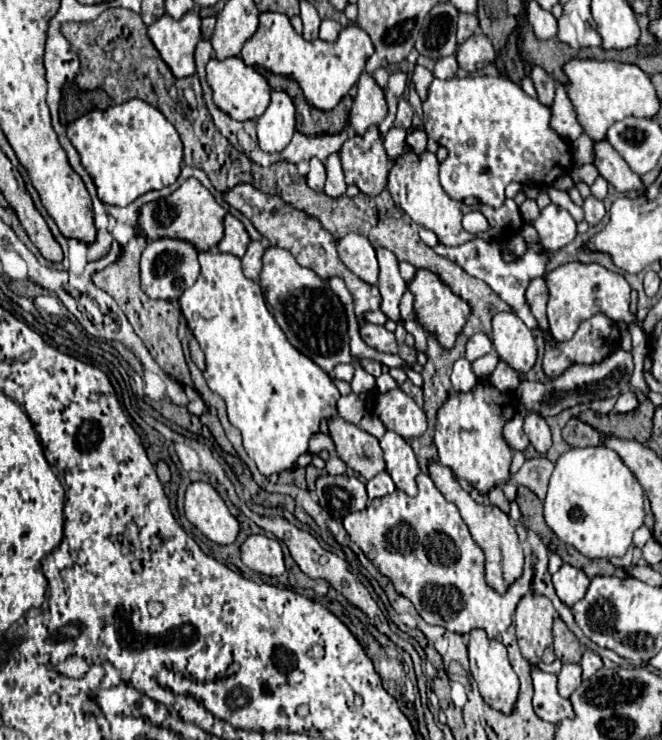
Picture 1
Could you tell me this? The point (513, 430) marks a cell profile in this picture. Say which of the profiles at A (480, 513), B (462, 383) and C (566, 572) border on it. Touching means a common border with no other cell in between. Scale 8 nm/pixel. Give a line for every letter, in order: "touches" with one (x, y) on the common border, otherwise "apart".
A: apart
B: apart
C: apart

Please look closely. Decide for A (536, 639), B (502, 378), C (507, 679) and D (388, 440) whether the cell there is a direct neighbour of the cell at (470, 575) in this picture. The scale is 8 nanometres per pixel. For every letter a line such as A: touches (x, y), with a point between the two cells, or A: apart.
A: touches (517, 605)
B: apart
C: touches (483, 630)
D: touches (416, 485)

